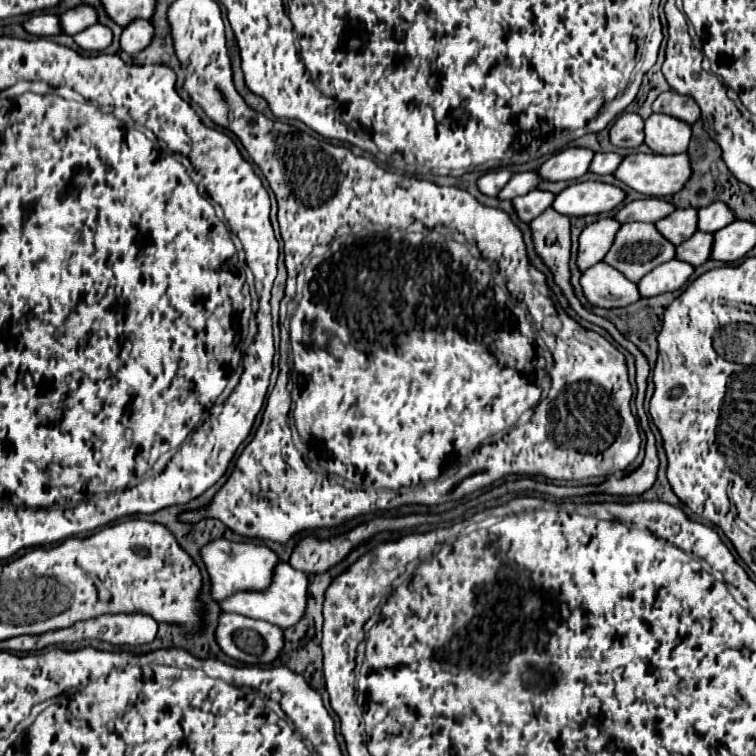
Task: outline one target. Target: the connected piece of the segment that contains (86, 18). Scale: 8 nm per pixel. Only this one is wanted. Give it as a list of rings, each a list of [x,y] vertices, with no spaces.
[[[79,5],[79,7],[73,7],[65,13],[59,15],[59,23],[61,23],[61,29],[65,35],[77,35],[79,31],[91,27],[97,23],[97,15],[95,15],[95,9],[93,7],[87,7],[87,5]]]

